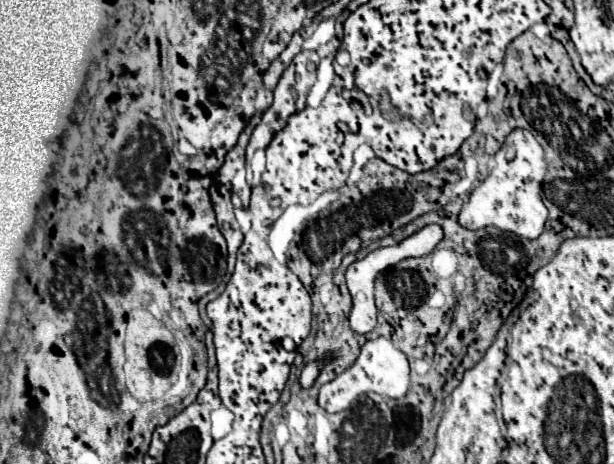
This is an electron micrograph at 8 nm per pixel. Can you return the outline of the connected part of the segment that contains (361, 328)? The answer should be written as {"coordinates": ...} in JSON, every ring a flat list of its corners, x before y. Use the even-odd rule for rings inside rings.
{"coordinates":[[354,302,350,310,350,328,356,334,368,334,376,326,376,306,366,306,372,302]]}

